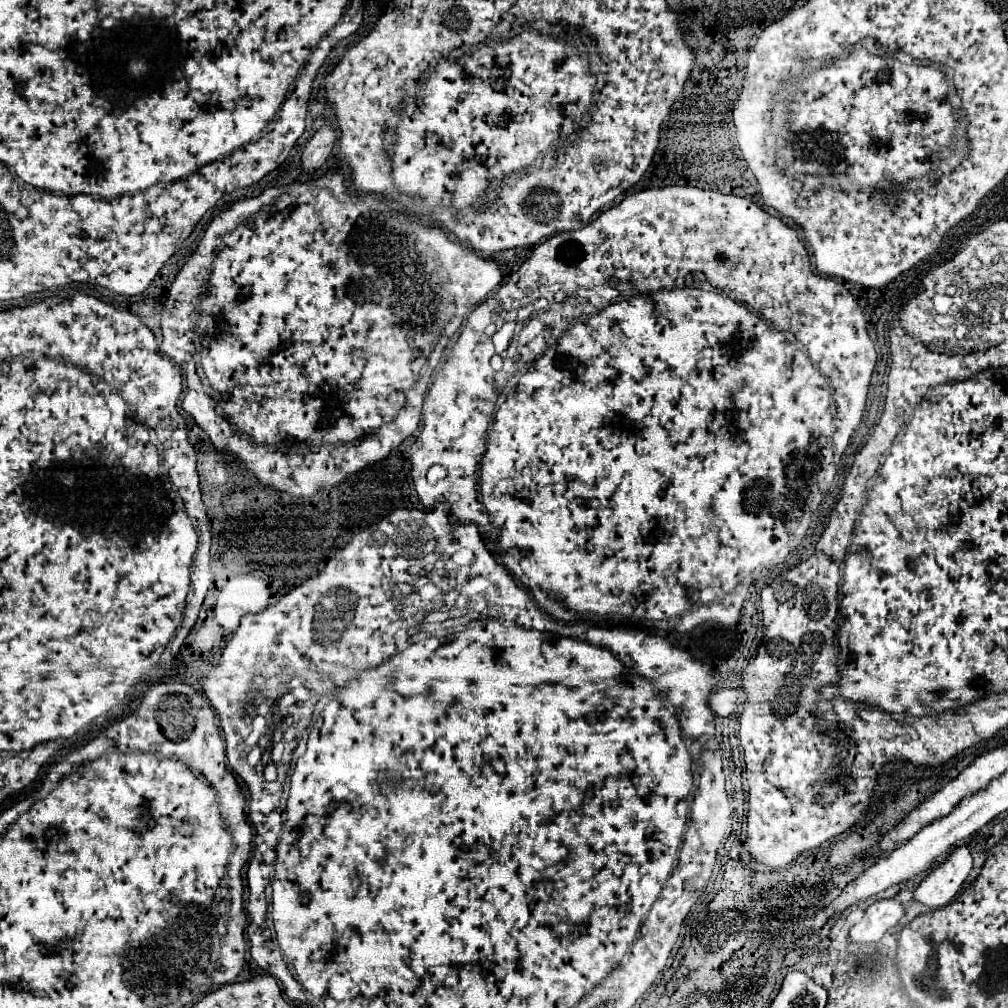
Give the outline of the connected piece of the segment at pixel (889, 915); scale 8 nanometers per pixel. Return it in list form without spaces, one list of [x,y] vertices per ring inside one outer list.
[[[877,899],[863,915],[863,919],[851,927],[849,939],[855,943],[879,941],[889,929],[893,929],[905,917],[905,907],[899,899]]]

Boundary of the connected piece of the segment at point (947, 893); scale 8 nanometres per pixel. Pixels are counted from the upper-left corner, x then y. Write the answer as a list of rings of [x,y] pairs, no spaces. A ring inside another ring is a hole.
[[[965,845],[953,849],[945,863],[937,865],[915,889],[915,899],[929,907],[945,907],[959,893],[973,869],[973,857]]]

